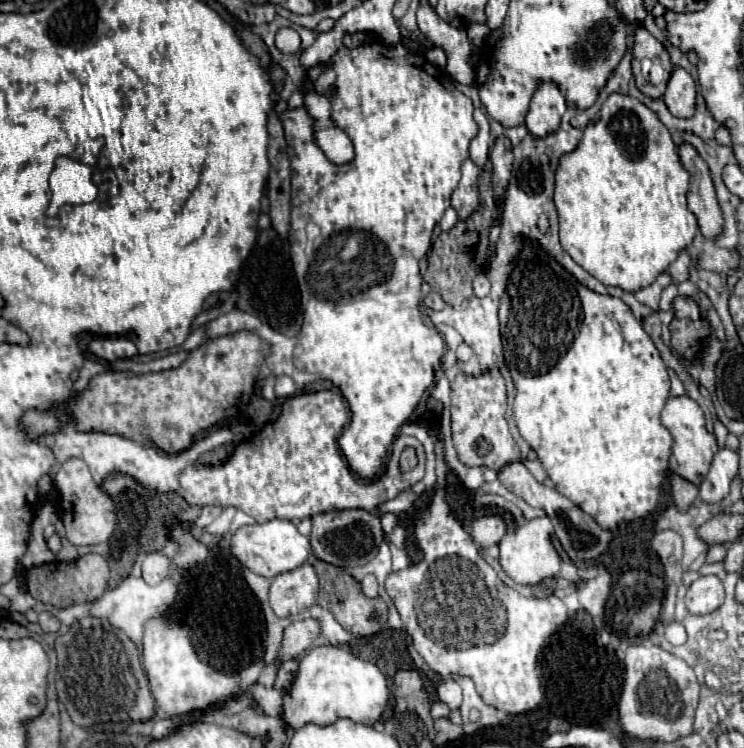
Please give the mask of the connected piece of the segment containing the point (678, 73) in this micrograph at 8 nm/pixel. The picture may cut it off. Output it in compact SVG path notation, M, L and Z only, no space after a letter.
M677 67L673 71L673 75L667 83L667 91L663 95L667 109L675 117L689 119L695 113L695 95L697 95L697 89L695 89L693 77L685 69Z

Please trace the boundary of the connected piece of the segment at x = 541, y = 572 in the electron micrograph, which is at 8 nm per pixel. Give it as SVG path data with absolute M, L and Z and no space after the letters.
M549 517L531 519L525 525L517 527L513 533L505 533L505 537L499 543L499 563L503 571L519 585L539 585L545 579L557 577L561 559L551 543L551 535L553 535L553 525Z

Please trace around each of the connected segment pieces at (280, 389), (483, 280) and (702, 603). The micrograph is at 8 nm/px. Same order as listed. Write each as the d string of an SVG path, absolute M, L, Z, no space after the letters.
M277 377L277 381L275 381L275 395L283 397L283 399L295 395L295 383L289 377Z
M483 273L473 279L473 289L475 289L477 297L487 297L489 295L489 281L487 281L487 277Z
M705 575L693 581L693 585L687 591L685 603L687 609L695 615L705 615L715 611L725 599L725 589L723 583L717 575Z

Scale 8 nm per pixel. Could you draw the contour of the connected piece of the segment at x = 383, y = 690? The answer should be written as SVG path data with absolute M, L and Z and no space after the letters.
M311 647L299 661L291 687L283 693L283 721L293 731L307 723L329 725L337 719L353 719L361 725L373 725L383 715L389 701L387 677L377 665L361 661L345 647Z

